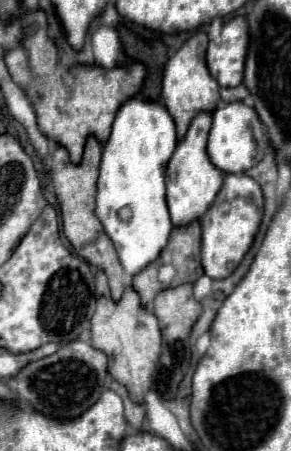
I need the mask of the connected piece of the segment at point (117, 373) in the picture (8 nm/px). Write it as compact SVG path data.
M104 271L96 273L96 313L92 317L92 345L108 355L108 373L122 383L134 403L144 401L144 393L150 389L152 371L160 357L160 327L154 313L142 305L138 293L126 287L120 301L110 297L110 287Z

